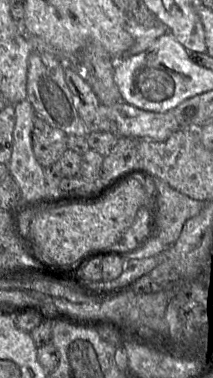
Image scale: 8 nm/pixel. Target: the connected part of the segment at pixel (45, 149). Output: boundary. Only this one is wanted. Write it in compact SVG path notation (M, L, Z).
M34 113L32 149L38 163L46 168L57 162L67 149L68 136Z

